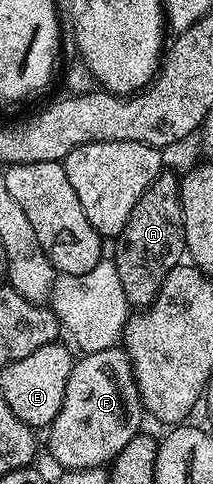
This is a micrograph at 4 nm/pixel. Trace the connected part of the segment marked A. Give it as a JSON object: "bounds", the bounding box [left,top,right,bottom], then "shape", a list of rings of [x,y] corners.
{"bounds":[112,171,186,311],"shape":[[[163,171],[150,184],[148,191],[140,195],[136,207],[132,207],[132,215],[128,215],[124,231],[116,238],[115,245],[118,246],[114,249],[112,260],[116,275],[124,287],[126,304],[135,310],[145,311],[158,298],[164,279],[168,279],[168,271],[183,264],[186,253],[180,177],[177,172]]]}

